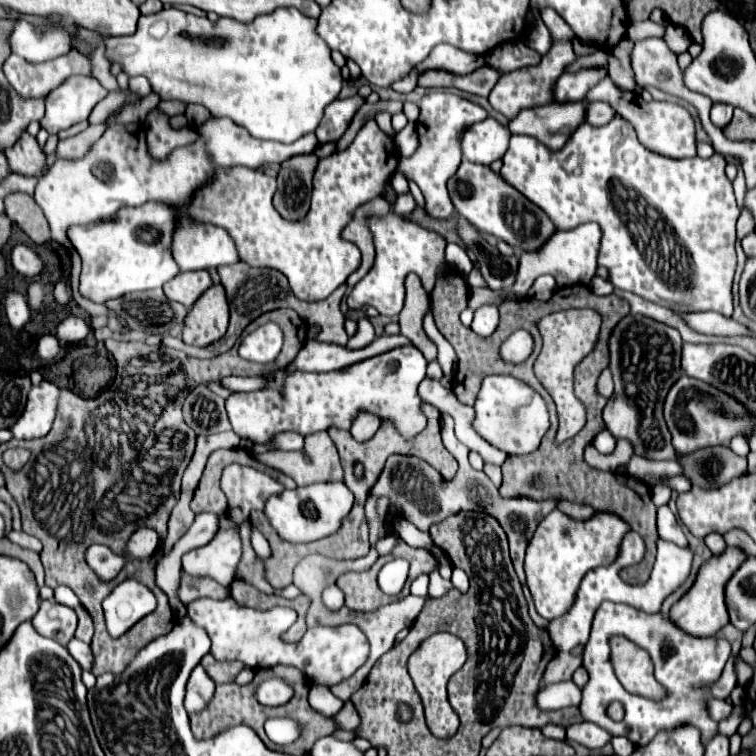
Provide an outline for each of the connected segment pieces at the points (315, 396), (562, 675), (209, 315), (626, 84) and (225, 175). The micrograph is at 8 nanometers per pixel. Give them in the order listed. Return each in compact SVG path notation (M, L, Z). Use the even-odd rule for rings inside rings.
M413 344L363 360L339 372L287 375L286 370L283 368L264 377L267 387L261 392L237 392L227 398L225 408L235 434L251 442L267 442L271 434L285 430L307 436L311 432L327 430L329 426L349 428L351 420L361 410L393 420L407 438L421 432L427 424L427 418L423 418L419 408L421 400L417 396L417 386L425 378L427 362Z
M558 652L555 657L547 665L545 676L543 676L543 686L551 684L551 682L561 682L561 680L569 680L571 674L582 665L581 655L572 655L570 653Z
M221 284L211 286L191 308L183 328L183 342L205 348L221 340L229 326L229 304Z
M617 48L615 52L609 52L609 70L607 70L607 74L623 90L635 90L629 52L631 52L631 48Z
M369 120L347 150L319 160L305 220L283 220L273 208L275 178L245 166L215 166L213 176L197 188L191 200L183 206L183 214L193 222L229 228L243 262L283 272L299 300L321 302L359 268L361 252L355 244L347 242L341 232L351 220L355 206L383 194L383 186L393 176L397 162L399 152L395 142L381 132L375 120Z

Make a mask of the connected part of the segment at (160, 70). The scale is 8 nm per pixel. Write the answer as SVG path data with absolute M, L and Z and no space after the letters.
M167 8L151 16L141 16L137 32L131 36L103 38L103 46L105 58L111 64L121 64L121 70L129 78L145 76L161 100L201 104L211 116L227 116L235 124L247 128L253 138L291 144L301 136L315 132L325 108L339 96L343 86L341 72L331 60L331 50L315 34L315 24L315 18L307 18L295 8L277 8L271 14L257 16L249 24L233 18L211 22L177 8Z

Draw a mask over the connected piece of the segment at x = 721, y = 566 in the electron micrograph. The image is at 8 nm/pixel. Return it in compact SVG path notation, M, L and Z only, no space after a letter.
M729 546L721 556L713 556L707 564L703 564L699 574L697 574L693 588L671 608L669 620L689 636L695 636L695 638L717 636L717 632L729 622L727 620L727 608L723 602L723 584L733 576L733 572L739 568L739 564L745 558L747 556L741 550Z

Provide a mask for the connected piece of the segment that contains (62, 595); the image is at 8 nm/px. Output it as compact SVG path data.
M67 586L55 588L55 598L57 598L57 602L61 602L61 604L65 604L65 606L71 607L72 609L77 608L81 604L79 598L75 596L75 592L71 588L67 588Z

